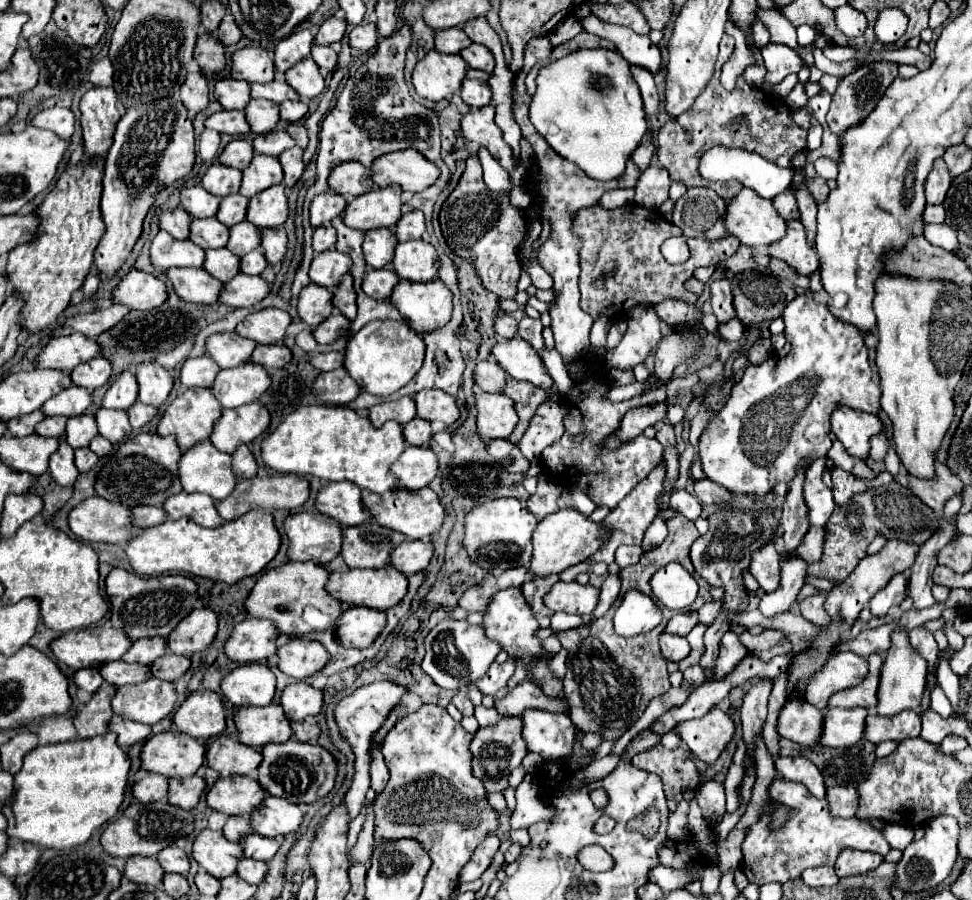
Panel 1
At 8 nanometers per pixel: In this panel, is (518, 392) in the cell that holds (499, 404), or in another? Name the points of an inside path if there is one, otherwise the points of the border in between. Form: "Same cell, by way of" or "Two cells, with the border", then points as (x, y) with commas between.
Two cells, with the border (502, 392), (514, 401), (515, 412), (518, 414), (518, 424), (508, 439)

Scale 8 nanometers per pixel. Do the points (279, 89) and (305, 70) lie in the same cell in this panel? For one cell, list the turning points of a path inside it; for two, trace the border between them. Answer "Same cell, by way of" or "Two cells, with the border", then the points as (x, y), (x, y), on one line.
Two cells, with the border (284, 76), (285, 80), (292, 86), (292, 89), (295, 89), (296, 93), (298, 93), (299, 100)

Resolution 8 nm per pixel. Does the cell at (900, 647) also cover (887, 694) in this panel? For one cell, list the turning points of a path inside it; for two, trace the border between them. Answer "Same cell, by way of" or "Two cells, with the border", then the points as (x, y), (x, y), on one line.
Same cell, by way of (893, 671)

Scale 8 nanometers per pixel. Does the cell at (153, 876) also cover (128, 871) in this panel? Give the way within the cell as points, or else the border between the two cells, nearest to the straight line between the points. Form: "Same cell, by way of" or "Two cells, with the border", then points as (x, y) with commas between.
Same cell, by way of (141, 873)

